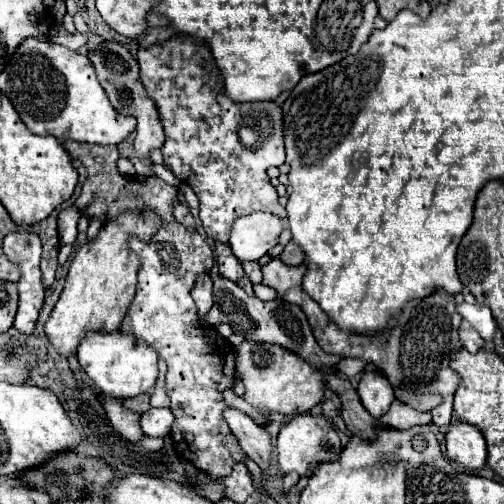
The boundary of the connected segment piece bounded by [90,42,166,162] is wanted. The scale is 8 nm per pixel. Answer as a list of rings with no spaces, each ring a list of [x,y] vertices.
[[[104,42],[102,48],[94,50],[90,54],[90,60],[96,68],[96,74],[98,74],[98,80],[100,84],[104,86],[114,110],[118,114],[128,114],[128,116],[134,116],[136,118],[136,138],[134,138],[134,152],[136,156],[142,160],[142,162],[148,162],[150,160],[150,152],[152,150],[160,150],[162,144],[164,144],[164,130],[162,130],[162,124],[158,120],[158,110],[154,106],[154,102],[146,96],[144,92],[144,86],[140,82],[140,76],[138,76],[138,62],[130,56],[130,52],[122,46],[122,44],[116,44],[116,42]]]

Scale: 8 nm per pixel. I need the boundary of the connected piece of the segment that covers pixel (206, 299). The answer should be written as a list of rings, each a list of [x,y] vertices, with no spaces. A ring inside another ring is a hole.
[[[202,274],[196,280],[196,286],[192,288],[192,298],[194,298],[196,308],[198,308],[198,318],[200,320],[206,318],[206,314],[212,308],[212,280],[208,274]]]

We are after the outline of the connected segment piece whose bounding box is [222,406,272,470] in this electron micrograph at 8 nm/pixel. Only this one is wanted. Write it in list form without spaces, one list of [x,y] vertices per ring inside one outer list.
[[[224,408],[222,412],[224,420],[228,422],[232,434],[236,436],[240,448],[262,468],[266,470],[268,468],[268,460],[270,460],[270,452],[272,452],[272,446],[270,446],[270,436],[266,432],[264,426],[256,424],[250,416],[246,416],[244,412],[240,412],[238,408]]]

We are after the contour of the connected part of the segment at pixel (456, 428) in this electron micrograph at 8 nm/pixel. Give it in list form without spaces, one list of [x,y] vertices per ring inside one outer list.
[[[454,422],[446,434],[446,456],[468,470],[482,468],[488,456],[482,432],[470,424]]]

